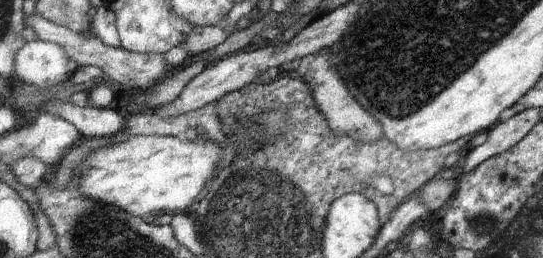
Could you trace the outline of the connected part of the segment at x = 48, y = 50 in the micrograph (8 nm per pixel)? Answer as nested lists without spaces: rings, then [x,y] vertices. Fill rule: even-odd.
[[[30,40],[17,53],[17,79],[37,88],[48,88],[70,81],[77,66],[63,45],[57,43]]]

